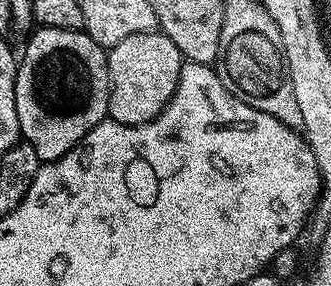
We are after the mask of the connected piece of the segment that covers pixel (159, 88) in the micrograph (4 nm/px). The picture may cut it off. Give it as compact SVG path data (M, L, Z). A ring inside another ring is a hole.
M161 30L124 37L109 48L106 60L110 70L109 118L129 127L152 121L164 110L176 93L184 62L180 49Z

